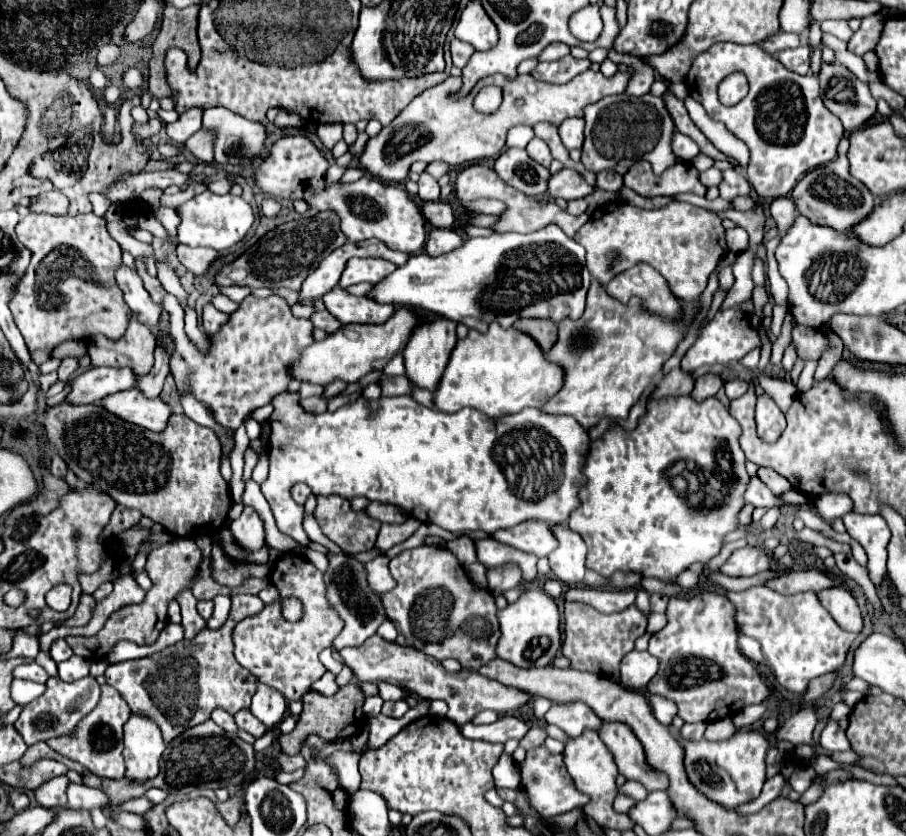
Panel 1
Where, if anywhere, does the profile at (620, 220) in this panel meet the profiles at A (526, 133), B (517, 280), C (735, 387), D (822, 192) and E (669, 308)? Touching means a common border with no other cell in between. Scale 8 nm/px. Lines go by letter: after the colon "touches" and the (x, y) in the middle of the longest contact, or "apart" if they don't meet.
A: apart
B: touches (585, 257)
C: apart
D: apart
E: touches (653, 269)

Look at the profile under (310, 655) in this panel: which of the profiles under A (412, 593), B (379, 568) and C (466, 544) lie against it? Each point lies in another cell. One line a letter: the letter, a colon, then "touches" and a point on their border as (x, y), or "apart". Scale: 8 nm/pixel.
A: apart
B: apart
C: apart

